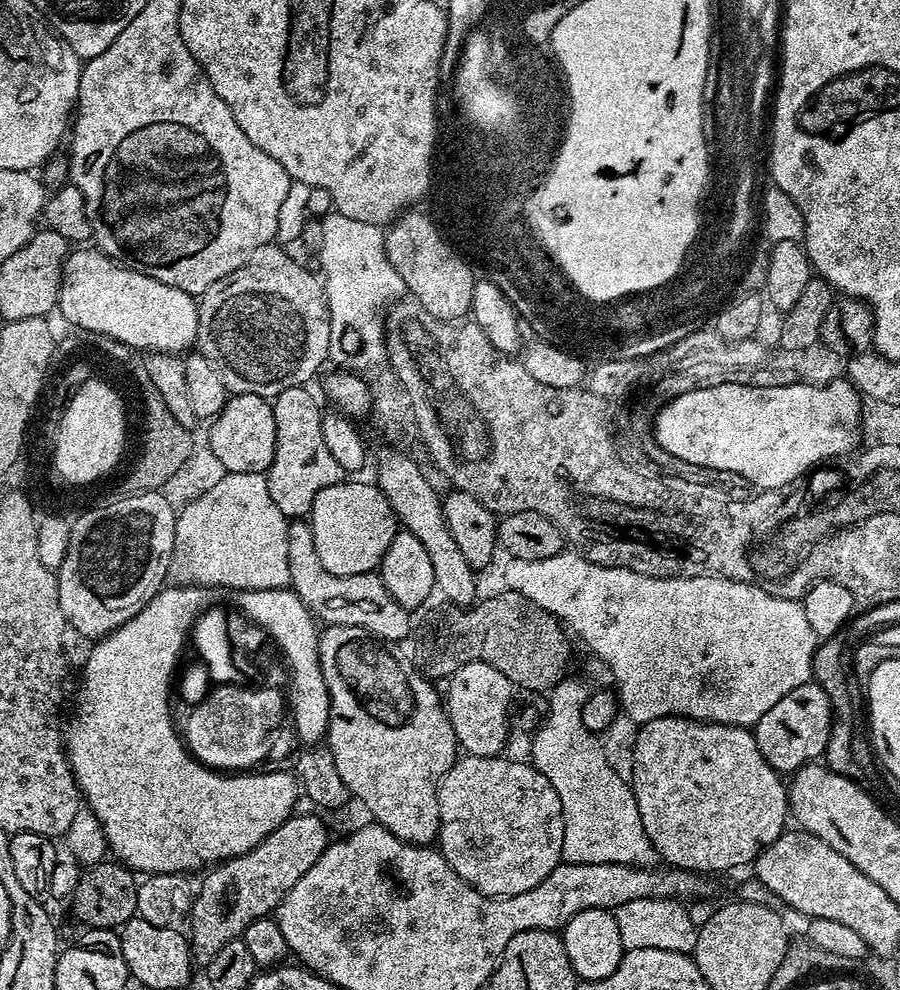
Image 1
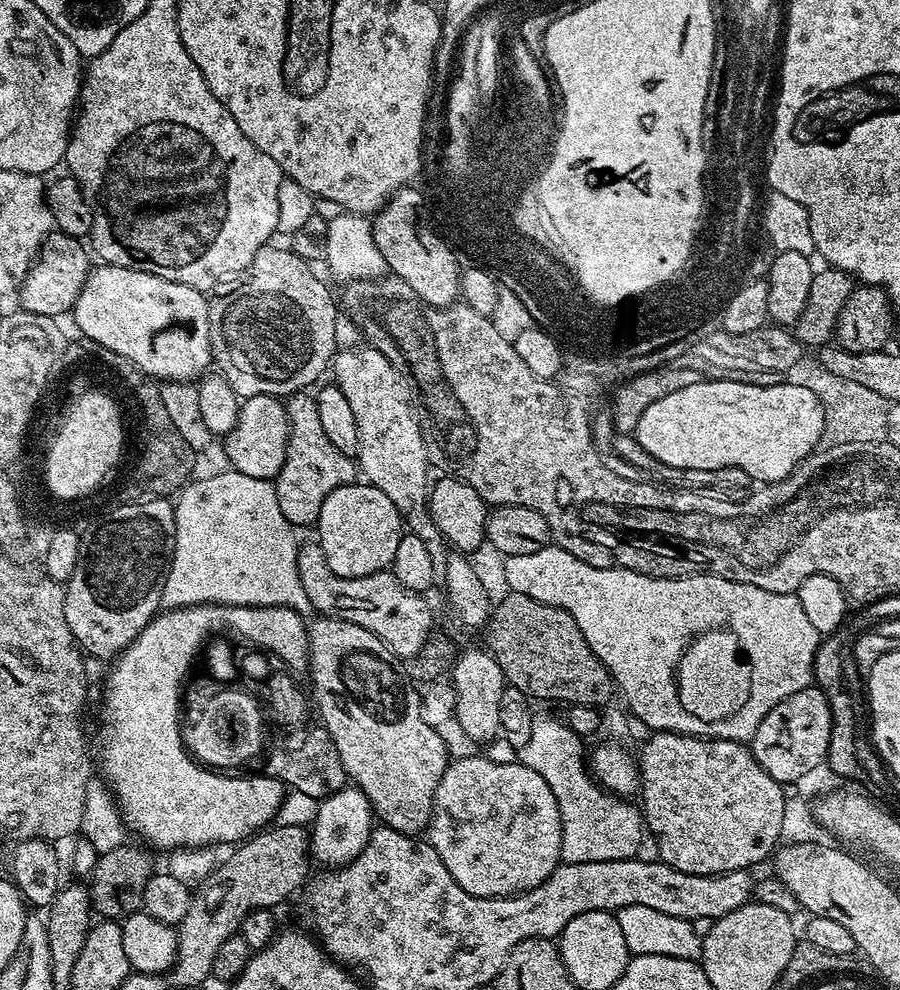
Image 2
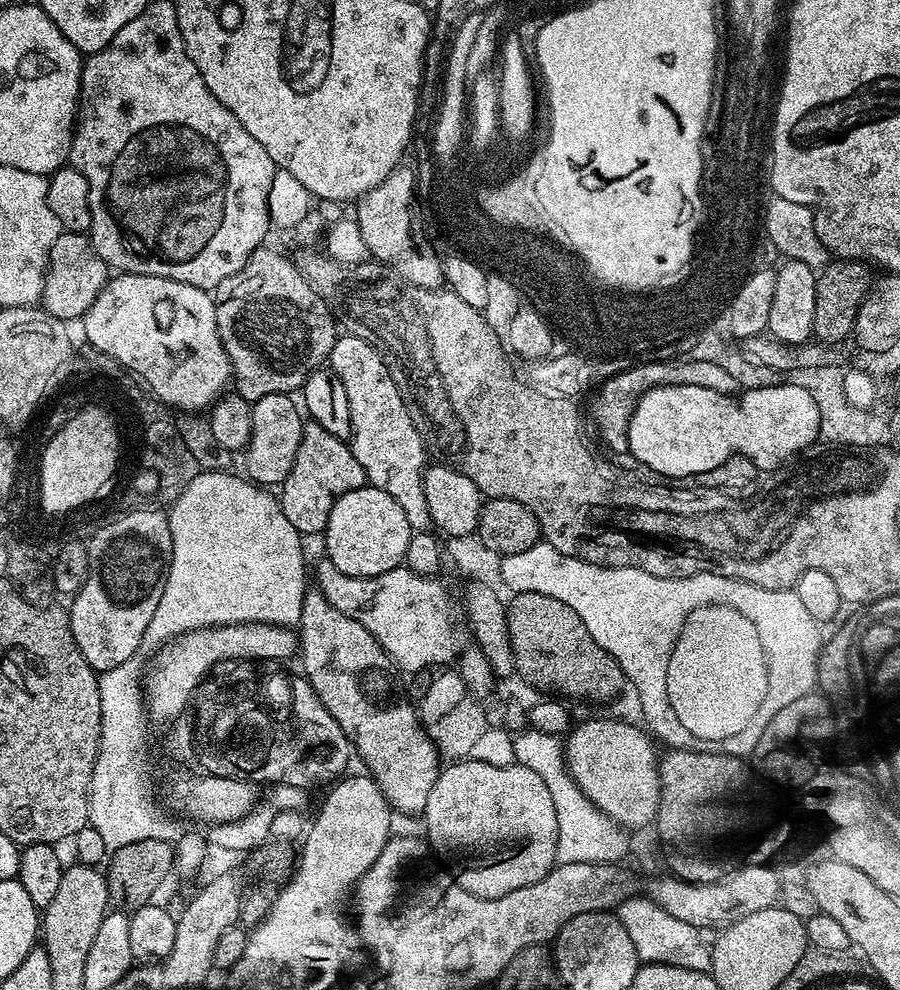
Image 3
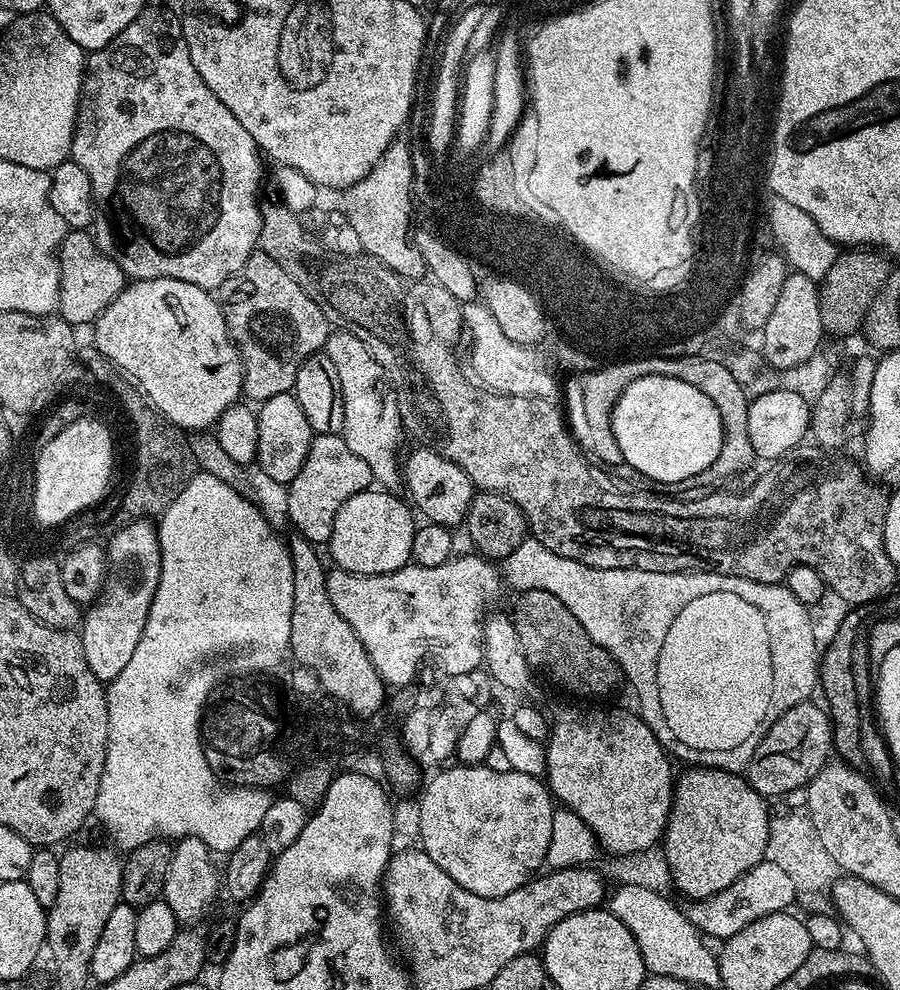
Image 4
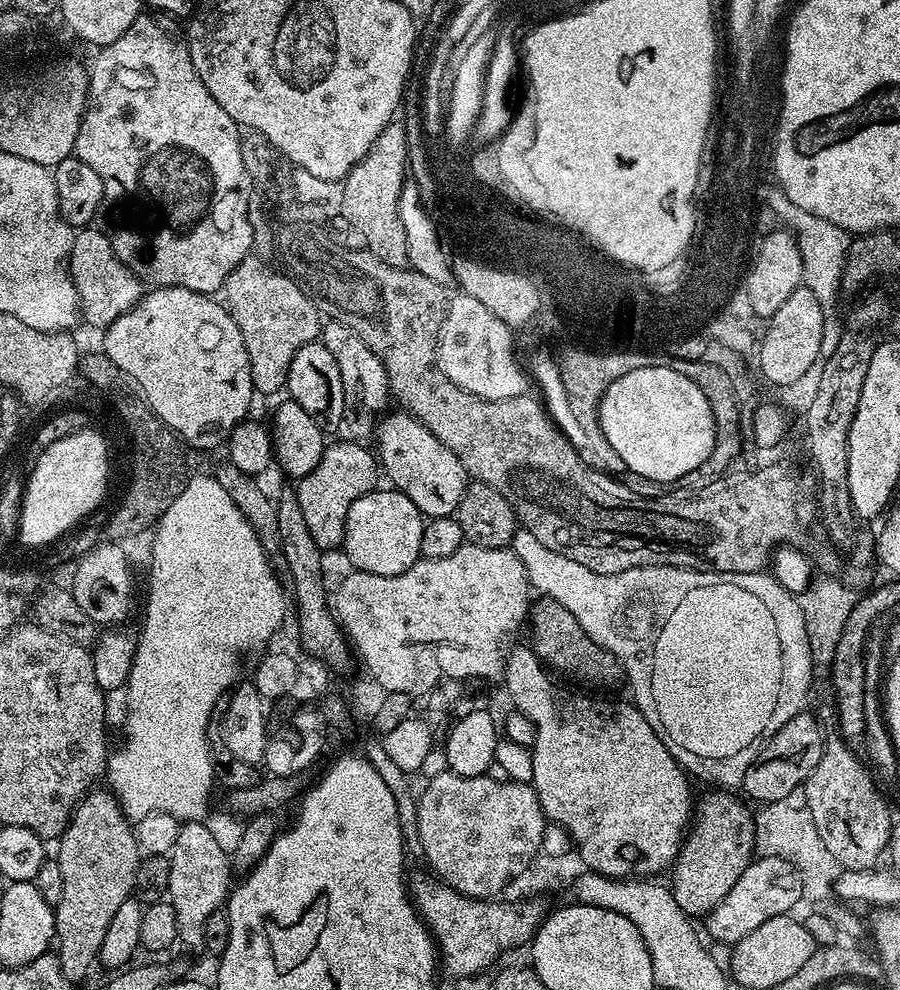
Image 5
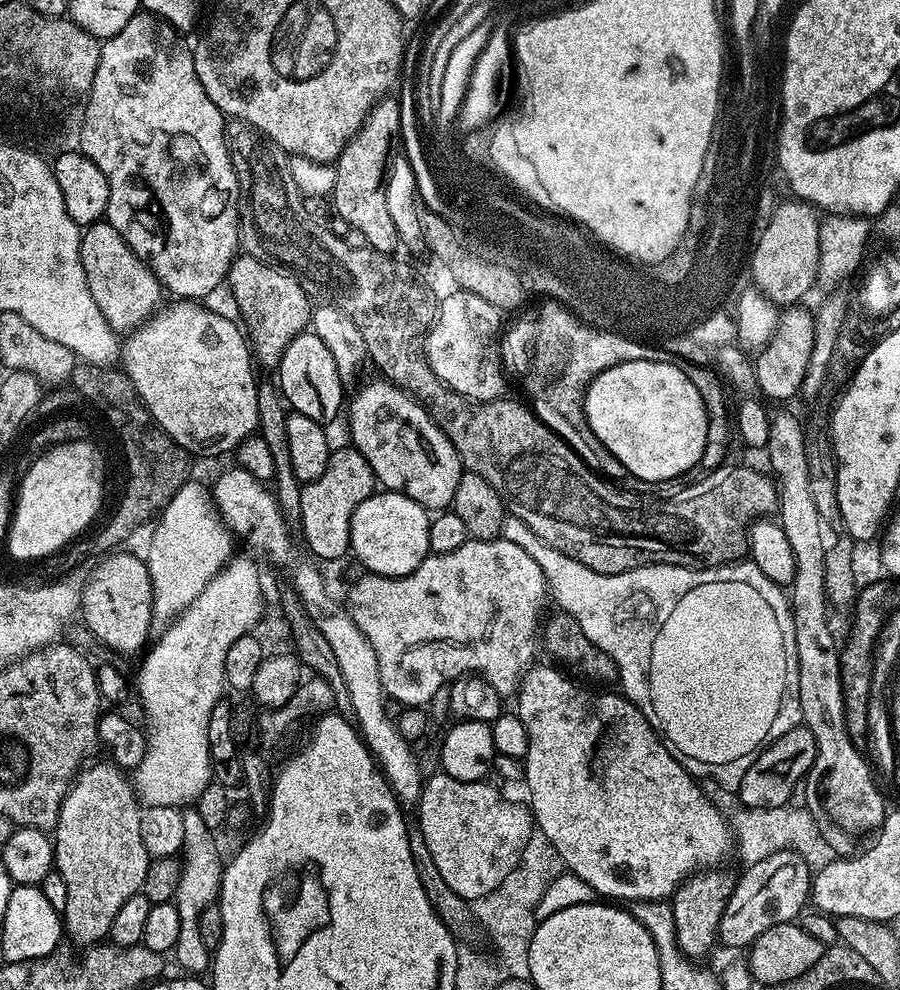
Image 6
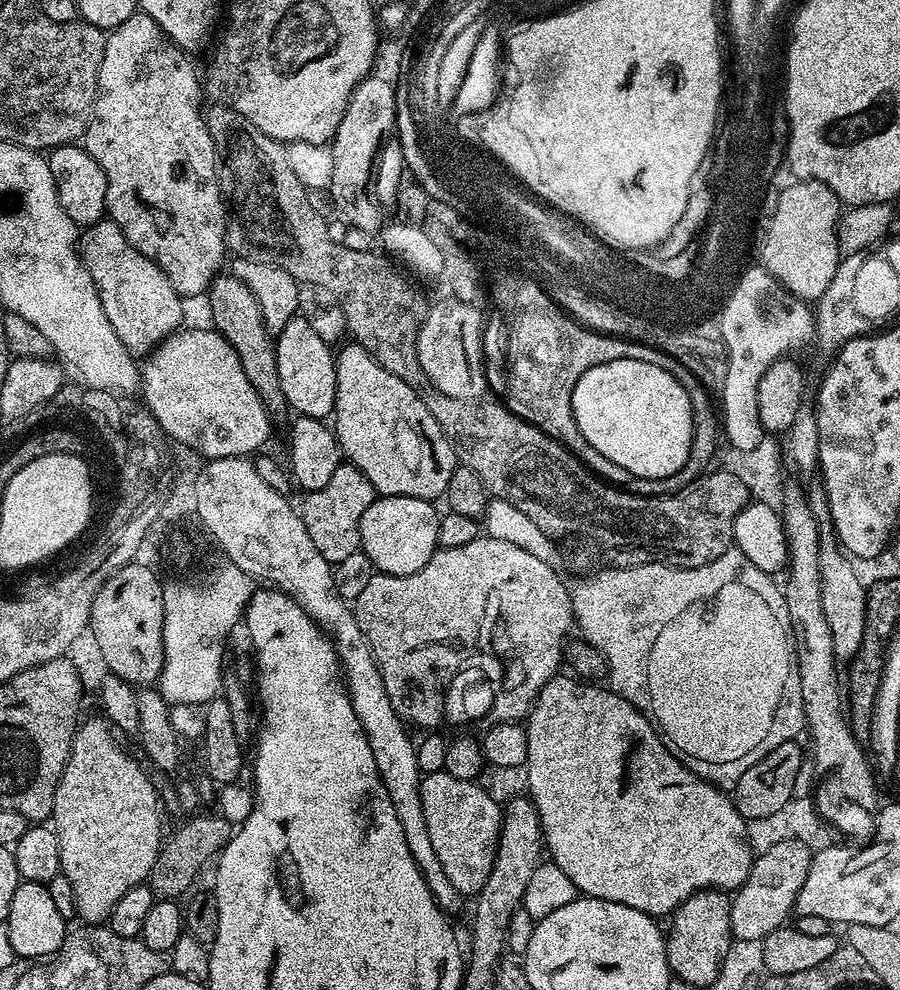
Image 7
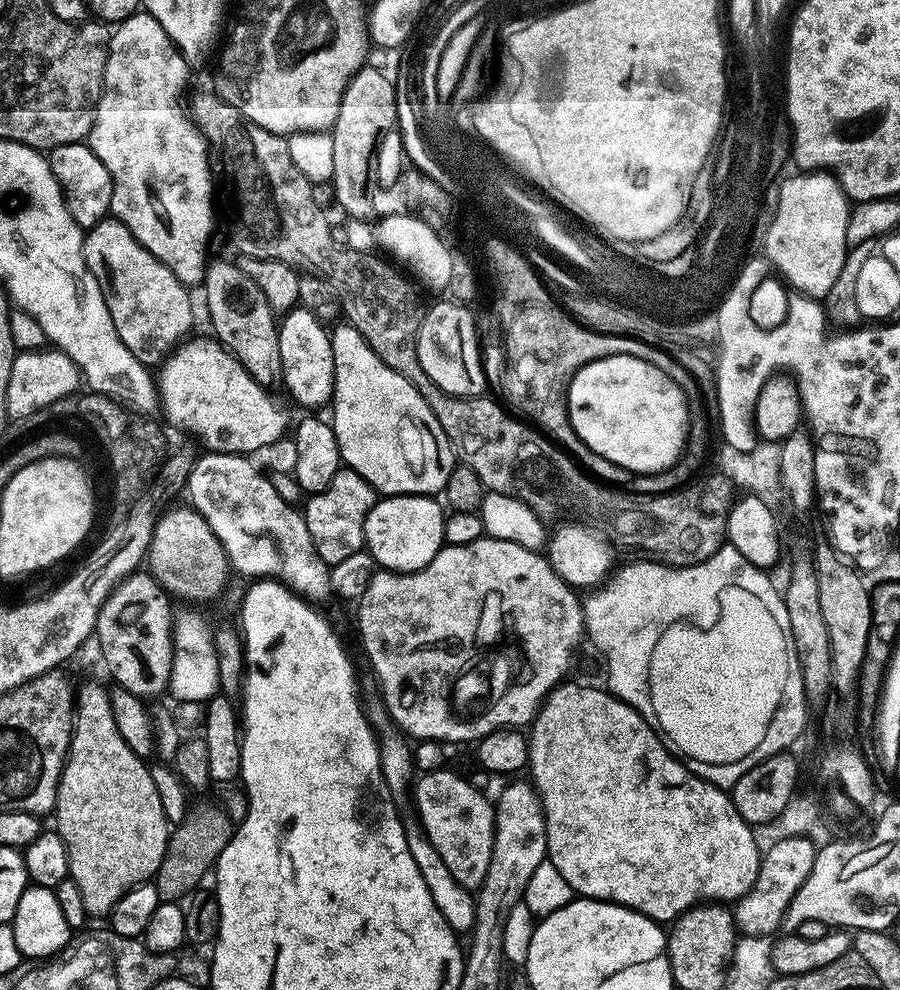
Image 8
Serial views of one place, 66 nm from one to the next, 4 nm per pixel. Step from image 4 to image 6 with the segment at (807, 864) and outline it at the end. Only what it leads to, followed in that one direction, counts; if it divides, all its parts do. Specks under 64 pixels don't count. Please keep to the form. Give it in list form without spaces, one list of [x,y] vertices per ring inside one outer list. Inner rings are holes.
[[[807,807],[792,808],[745,808],[739,809],[740,813],[734,820],[734,844],[740,848],[740,856],[745,865],[754,862],[762,862],[762,858],[770,858],[770,854],[779,852],[797,852],[807,862],[808,867],[815,870],[826,866],[832,859],[834,853],[824,836],[824,831],[818,826]]]

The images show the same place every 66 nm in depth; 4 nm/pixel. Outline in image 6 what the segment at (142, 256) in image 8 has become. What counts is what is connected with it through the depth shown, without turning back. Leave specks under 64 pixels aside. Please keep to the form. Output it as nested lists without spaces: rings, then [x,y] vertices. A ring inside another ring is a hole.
[[[97,222],[87,225],[81,231],[80,261],[86,282],[90,286],[90,294],[113,332],[127,334],[132,329],[145,325],[161,307],[162,289],[159,278],[136,257],[130,246],[126,246],[114,226]]]

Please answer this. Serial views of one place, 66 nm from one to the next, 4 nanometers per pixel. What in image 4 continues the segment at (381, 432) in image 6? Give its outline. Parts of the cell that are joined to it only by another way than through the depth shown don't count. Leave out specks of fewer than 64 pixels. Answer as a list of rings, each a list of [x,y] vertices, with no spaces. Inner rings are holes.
[[[431,446],[416,448],[402,460],[402,484],[408,487],[412,495],[411,503],[415,511],[424,515],[429,524],[441,524],[455,529],[456,524],[463,525],[468,519],[470,502],[474,495],[472,479],[452,460],[448,460],[441,452]]]

